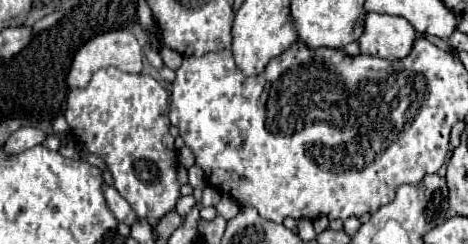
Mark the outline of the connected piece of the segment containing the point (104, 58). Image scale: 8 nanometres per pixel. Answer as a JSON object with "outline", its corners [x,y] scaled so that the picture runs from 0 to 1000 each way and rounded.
{"outline":[[[256,119],[197,152],[154,250],[145,348],[184,357],[192,316],[218,275],[248,275],[269,299],[303,291],[303,193],[278,127]]]}

